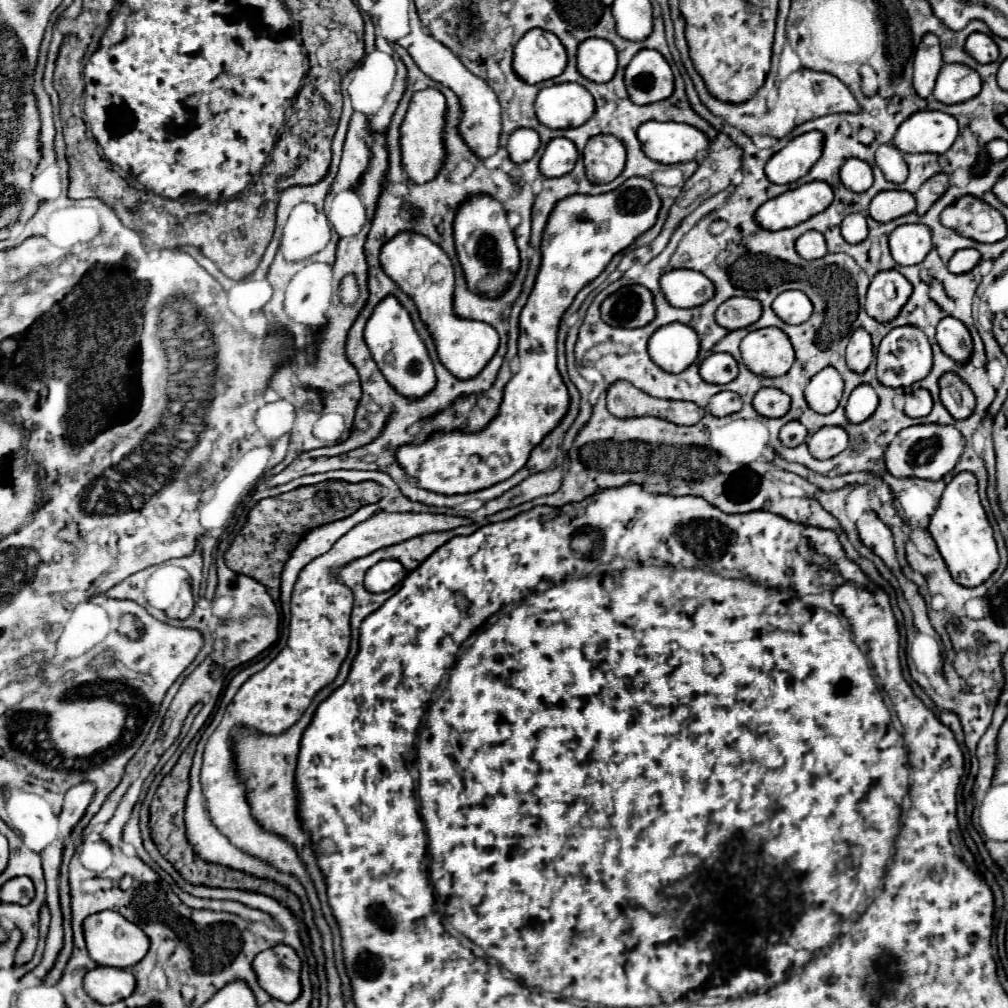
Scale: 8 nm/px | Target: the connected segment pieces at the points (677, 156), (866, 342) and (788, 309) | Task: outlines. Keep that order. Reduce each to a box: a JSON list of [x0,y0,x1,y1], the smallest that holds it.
[[637,122,709,164],[847,330,873,374],[773,290,813,324]]

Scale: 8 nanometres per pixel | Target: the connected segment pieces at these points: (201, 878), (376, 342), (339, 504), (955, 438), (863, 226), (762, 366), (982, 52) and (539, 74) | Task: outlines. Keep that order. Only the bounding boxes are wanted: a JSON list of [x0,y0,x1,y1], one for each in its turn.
[[151,731,319,989],[365,296,437,400],[225,482,381,606],[885,424,963,480],[841,214,867,244],[741,328,793,378],[965,32,999,64],[513,30,567,84]]

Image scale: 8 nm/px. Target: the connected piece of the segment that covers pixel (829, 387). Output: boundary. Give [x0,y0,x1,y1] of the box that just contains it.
[805,368,843,414]

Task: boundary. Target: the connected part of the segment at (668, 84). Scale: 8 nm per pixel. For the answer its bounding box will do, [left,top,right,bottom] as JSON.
[625,50,675,106]

